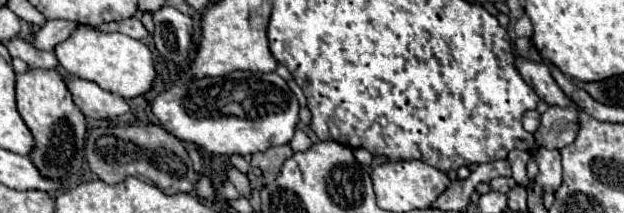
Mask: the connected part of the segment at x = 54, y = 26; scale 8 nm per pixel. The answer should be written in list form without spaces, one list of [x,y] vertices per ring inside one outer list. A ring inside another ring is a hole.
[[[54,19],[54,21],[46,21],[44,27],[40,27],[34,33],[34,45],[42,51],[52,51],[56,45],[60,45],[62,41],[66,41],[78,27],[80,23],[74,21],[62,21],[62,19]]]

